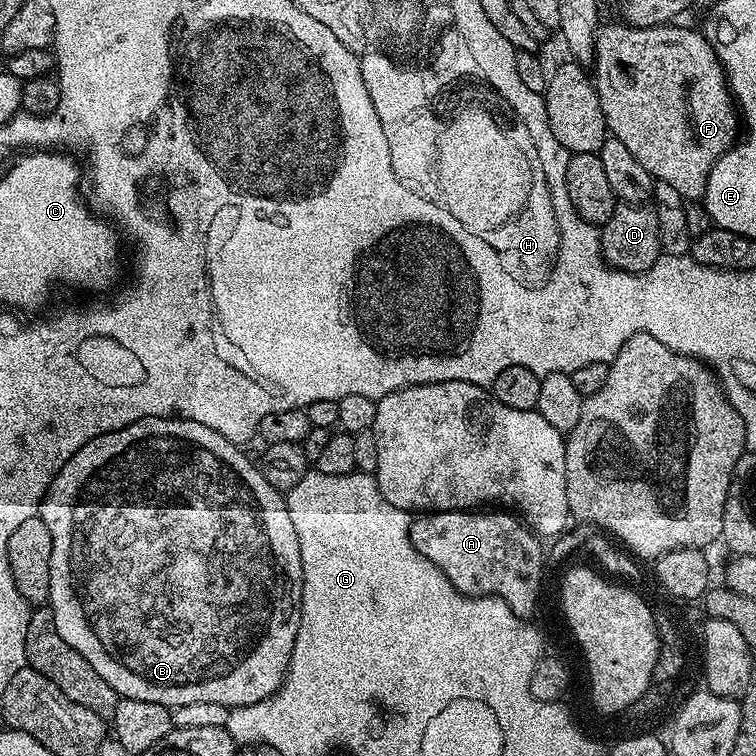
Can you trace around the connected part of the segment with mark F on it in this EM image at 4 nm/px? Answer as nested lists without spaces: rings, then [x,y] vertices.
[[[617,22],[617,24],[605,23],[596,34],[596,59],[594,61],[594,83],[596,93],[602,102],[602,114],[608,123],[608,130],[611,136],[623,142],[630,154],[646,166],[646,170],[652,175],[653,181],[661,180],[666,186],[674,186],[678,194],[683,196],[685,201],[696,202],[701,199],[706,190],[706,182],[710,178],[710,170],[716,165],[716,159],[724,152],[729,152],[733,144],[737,143],[742,132],[742,117],[736,107],[736,101],[732,95],[732,89],[728,86],[728,77],[716,51],[712,49],[712,43],[708,41],[703,31],[692,28],[676,28],[677,26],[665,26],[663,28],[634,28],[631,24]]]

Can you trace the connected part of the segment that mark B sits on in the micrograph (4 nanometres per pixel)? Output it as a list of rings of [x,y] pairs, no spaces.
[[[179,418],[139,420],[133,424],[127,424],[125,428],[116,428],[113,432],[103,432],[102,435],[94,437],[93,440],[88,440],[86,446],[76,449],[76,453],[68,459],[66,466],[60,468],[60,473],[52,480],[48,493],[40,501],[38,514],[42,518],[42,522],[46,522],[52,539],[48,599],[58,634],[62,634],[62,638],[66,638],[66,642],[70,642],[70,646],[74,646],[74,650],[78,650],[78,654],[82,654],[82,658],[86,658],[86,662],[90,662],[90,666],[94,666],[94,670],[99,676],[106,678],[106,682],[110,682],[110,686],[114,686],[117,697],[134,698],[138,702],[158,702],[170,709],[178,706],[190,706],[190,702],[218,702],[218,706],[226,706],[231,710],[250,706],[254,702],[262,702],[280,689],[280,683],[288,672],[290,654],[294,650],[294,638],[298,634],[298,626],[300,625],[304,575],[302,574],[302,554],[298,546],[298,533],[294,530],[294,521],[290,519],[288,502],[282,495],[281,489],[270,486],[270,482],[266,482],[266,478],[260,473],[259,467],[253,461],[246,459],[243,451],[237,445],[231,444],[226,438],[222,438],[222,434],[218,434],[193,420]]]

